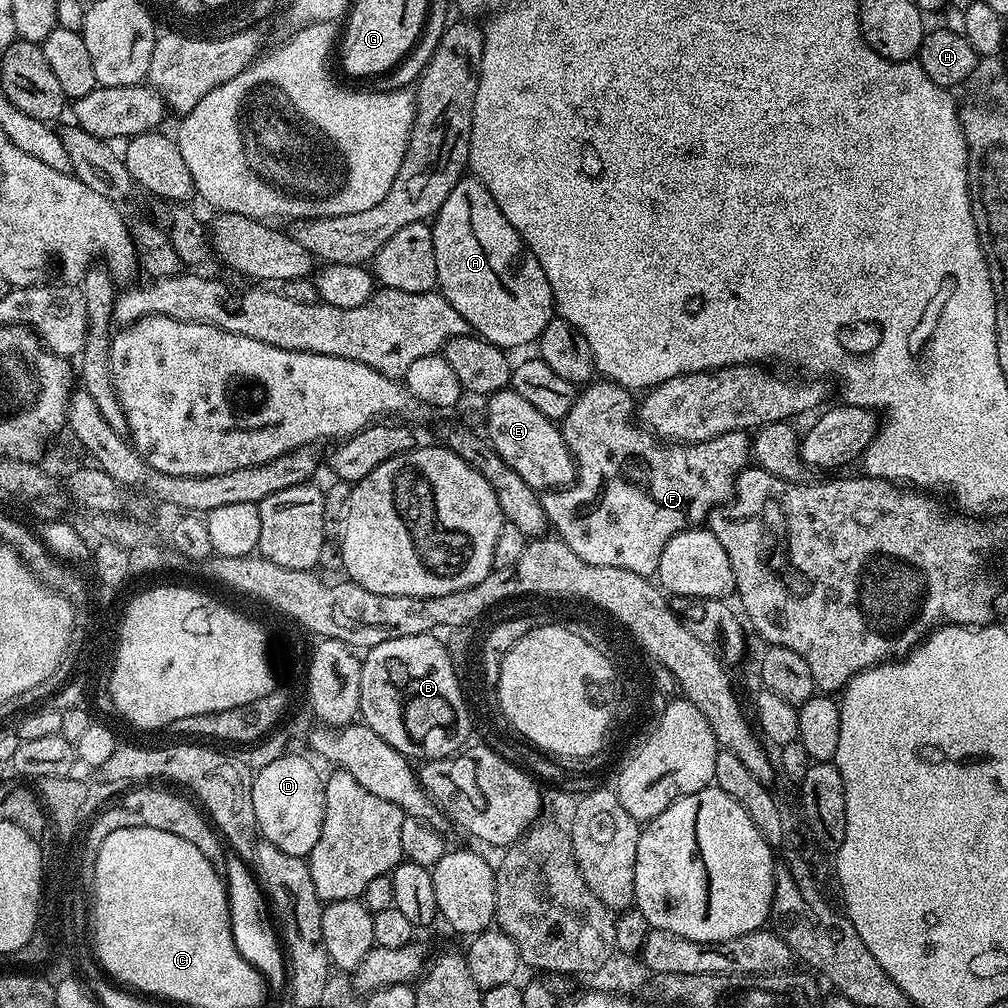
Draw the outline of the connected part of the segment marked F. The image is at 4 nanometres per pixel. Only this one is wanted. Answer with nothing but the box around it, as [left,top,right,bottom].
[542,378,752,578]

